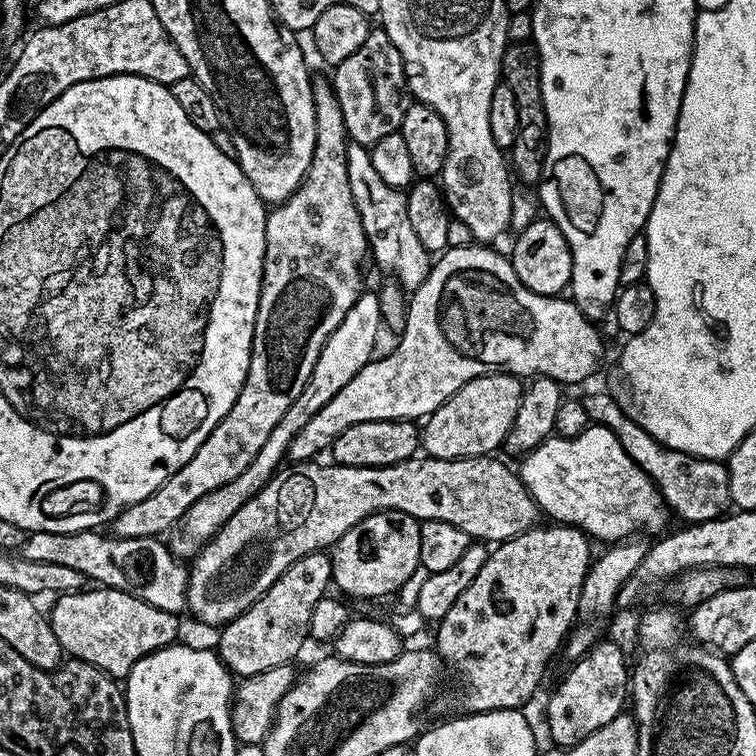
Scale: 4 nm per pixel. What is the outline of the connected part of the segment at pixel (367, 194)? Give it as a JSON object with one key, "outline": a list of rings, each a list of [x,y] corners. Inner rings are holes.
{"outline":[[[362,144],[348,145],[346,178],[350,178],[350,194],[354,198],[354,206],[358,206],[358,218],[368,239],[371,259],[373,256],[377,266],[382,271],[389,272],[402,287],[408,288],[407,290],[415,290],[422,286],[434,260],[410,226],[405,193],[382,182],[382,177],[374,171],[374,162],[370,162],[369,149]]]}

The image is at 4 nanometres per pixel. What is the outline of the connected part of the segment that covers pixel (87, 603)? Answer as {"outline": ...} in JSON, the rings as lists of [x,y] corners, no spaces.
{"outline":[[[103,586],[93,587],[93,592],[81,590],[61,595],[60,600],[50,611],[52,629],[58,638],[60,645],[64,647],[69,657],[84,660],[100,668],[107,676],[113,678],[126,678],[134,666],[146,654],[157,652],[168,644],[177,643],[180,632],[180,624],[177,613],[158,610],[158,606],[150,606],[150,602],[142,602],[142,598],[134,598],[128,592],[105,588]]]}

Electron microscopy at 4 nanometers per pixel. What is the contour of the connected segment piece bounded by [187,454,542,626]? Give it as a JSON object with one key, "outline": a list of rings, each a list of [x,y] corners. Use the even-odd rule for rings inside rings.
{"outline":[[[489,454],[468,456],[464,460],[437,460],[428,464],[419,464],[419,459],[413,458],[377,468],[355,468],[331,462],[296,462],[281,467],[255,496],[250,497],[219,528],[191,561],[187,611],[193,612],[204,624],[229,624],[235,616],[240,616],[251,604],[258,602],[258,598],[262,598],[262,594],[266,594],[266,590],[270,590],[270,586],[274,586],[274,582],[278,582],[278,578],[282,578],[282,574],[286,574],[286,570],[290,570],[298,558],[331,549],[342,534],[346,534],[346,530],[375,512],[395,510],[410,514],[421,522],[450,522],[476,542],[512,540],[518,534],[537,527],[539,520],[536,519],[541,519],[542,513],[519,475],[496,458]]]}

